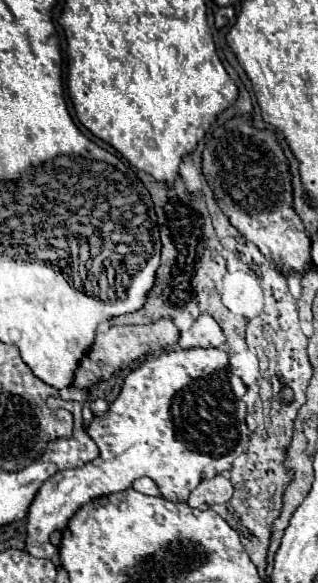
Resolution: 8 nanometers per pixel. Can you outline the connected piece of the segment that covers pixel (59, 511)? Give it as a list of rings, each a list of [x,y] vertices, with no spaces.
[[[179,349],[163,351],[159,357],[147,357],[137,369],[133,369],[121,387],[119,397],[109,405],[103,417],[93,417],[85,427],[85,433],[97,443],[99,457],[77,469],[59,471],[49,477],[33,499],[27,515],[27,545],[25,551],[33,557],[43,557],[59,567],[57,547],[49,543],[49,535],[57,529],[65,529],[69,519],[79,511],[81,505],[99,499],[101,495],[111,495],[125,491],[139,477],[151,477],[161,489],[163,497],[175,503],[185,503],[189,493],[203,481],[231,469],[233,461],[243,453],[249,443],[251,431],[245,425],[247,407],[243,403],[247,387],[231,371],[229,355],[223,349]]]

